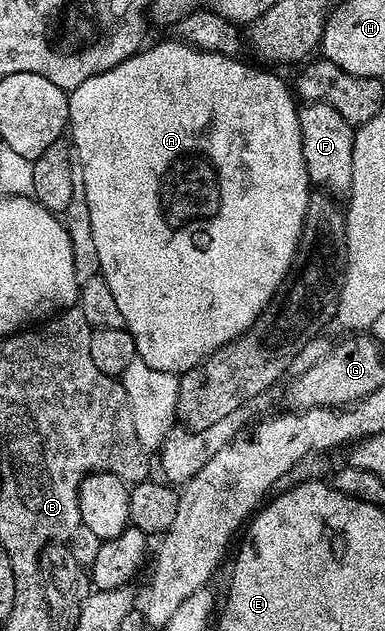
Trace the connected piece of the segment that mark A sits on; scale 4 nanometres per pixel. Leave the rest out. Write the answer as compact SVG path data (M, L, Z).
M180 42L157 44L154 46L153 52L142 50L137 53L134 59L122 62L119 68L107 70L104 76L87 78L87 82L83 82L69 92L68 131L71 133L71 147L75 153L75 160L79 165L79 184L85 190L87 210L91 210L91 234L95 234L95 246L99 253L99 266L101 267L99 274L107 282L107 286L111 286L111 294L115 294L115 302L119 306L119 311L123 313L124 328L131 334L131 338L135 338L137 359L147 362L147 366L151 366L151 370L163 370L174 374L186 372L194 368L196 364L203 363L207 357L219 351L224 344L229 344L237 337L242 336L261 317L261 313L269 307L273 295L281 287L289 272L293 256L297 253L297 243L301 240L299 230L305 225L305 211L307 210L307 191L305 192L305 188L307 189L307 166L303 162L303 142L297 135L298 109L296 107L289 108L290 85L281 84L281 80L277 76L257 76L255 69L241 68L241 62L240 59L226 58L214 52L201 52L197 48L190 48L188 44Z

